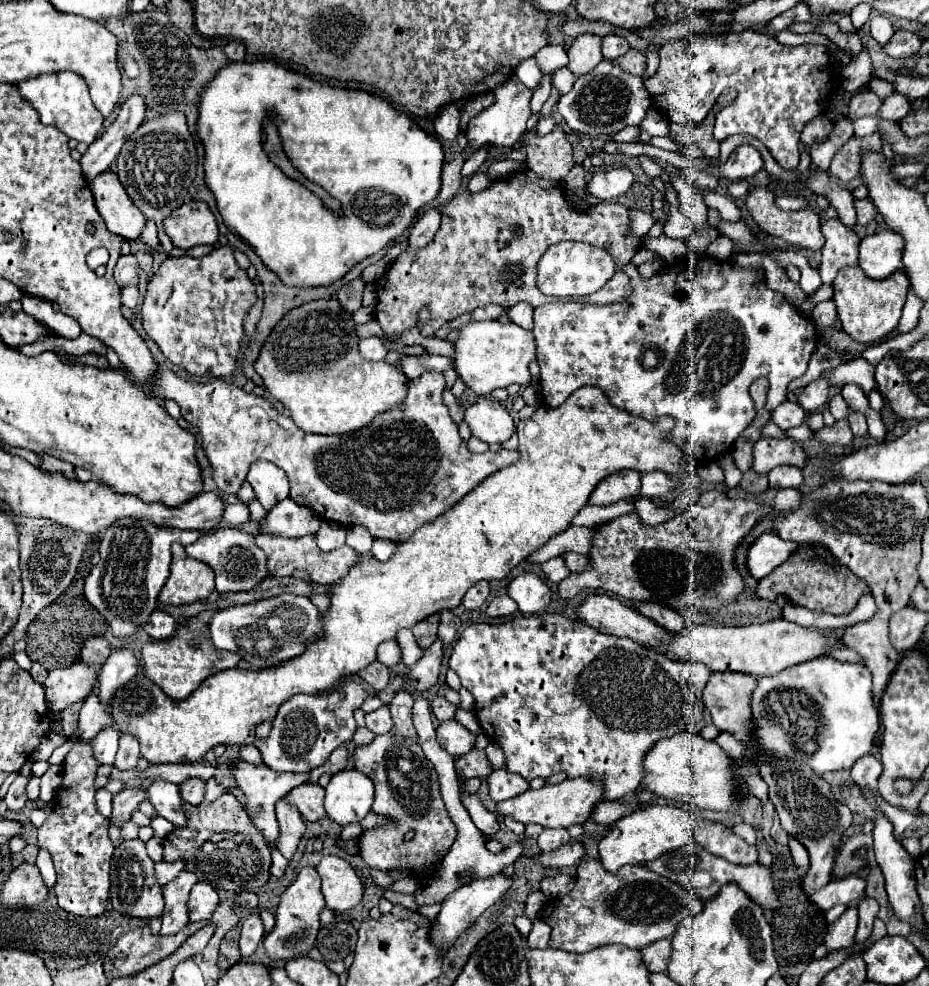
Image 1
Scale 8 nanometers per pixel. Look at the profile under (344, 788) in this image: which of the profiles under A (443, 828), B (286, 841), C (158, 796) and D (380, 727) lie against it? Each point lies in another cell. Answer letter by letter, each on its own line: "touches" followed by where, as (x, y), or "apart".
A: touches (371, 781)
B: apart
C: apart
D: apart

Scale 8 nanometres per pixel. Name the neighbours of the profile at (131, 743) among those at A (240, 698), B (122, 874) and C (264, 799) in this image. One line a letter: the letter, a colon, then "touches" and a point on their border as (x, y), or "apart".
A: touches (135, 737)
B: apart
C: apart

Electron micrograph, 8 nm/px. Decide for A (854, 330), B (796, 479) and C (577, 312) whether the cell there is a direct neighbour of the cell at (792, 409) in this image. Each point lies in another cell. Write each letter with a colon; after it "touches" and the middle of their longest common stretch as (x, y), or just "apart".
A: apart
B: apart
C: touches (779, 404)

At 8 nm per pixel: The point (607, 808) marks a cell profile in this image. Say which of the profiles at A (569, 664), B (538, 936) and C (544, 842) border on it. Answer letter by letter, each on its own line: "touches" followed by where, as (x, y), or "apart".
A: touches (611, 801)
B: apart
C: apart

